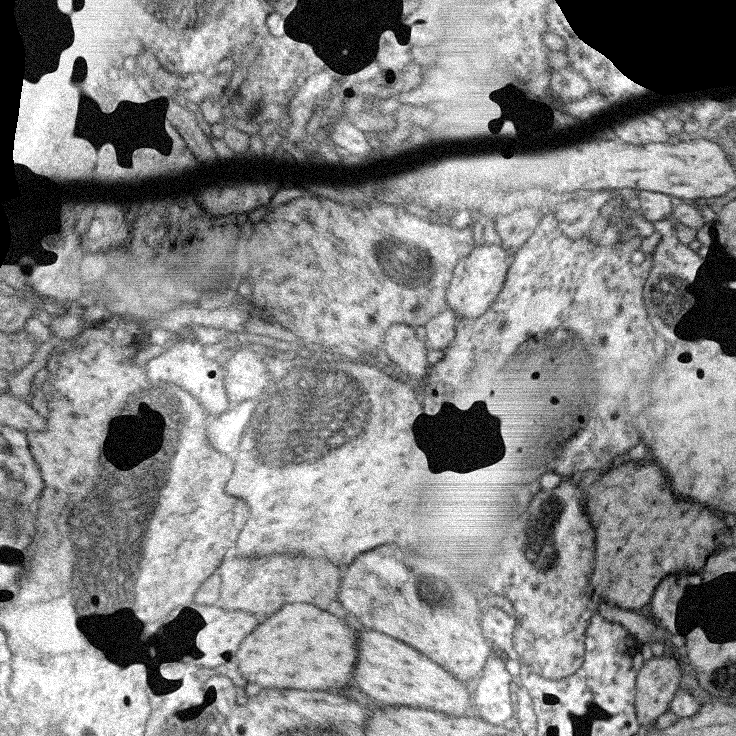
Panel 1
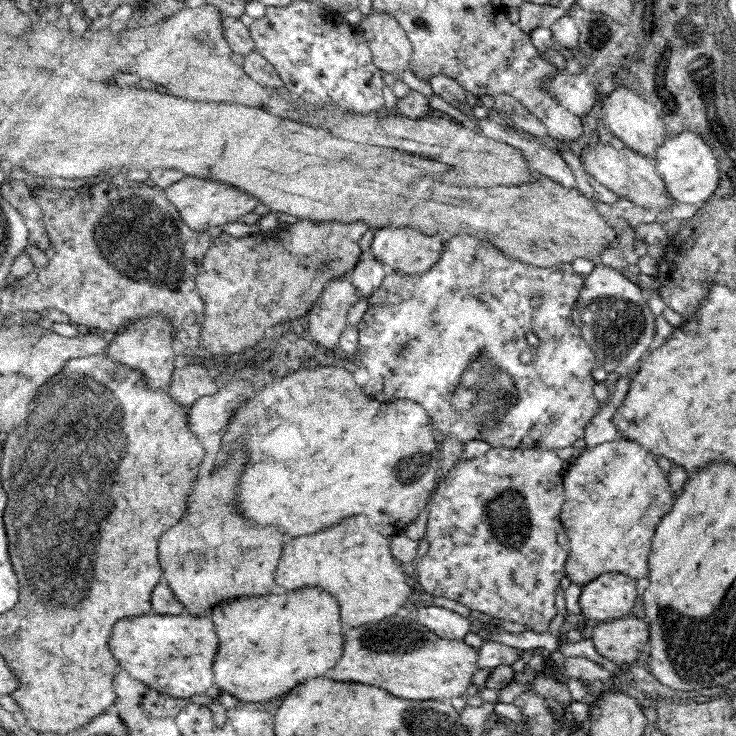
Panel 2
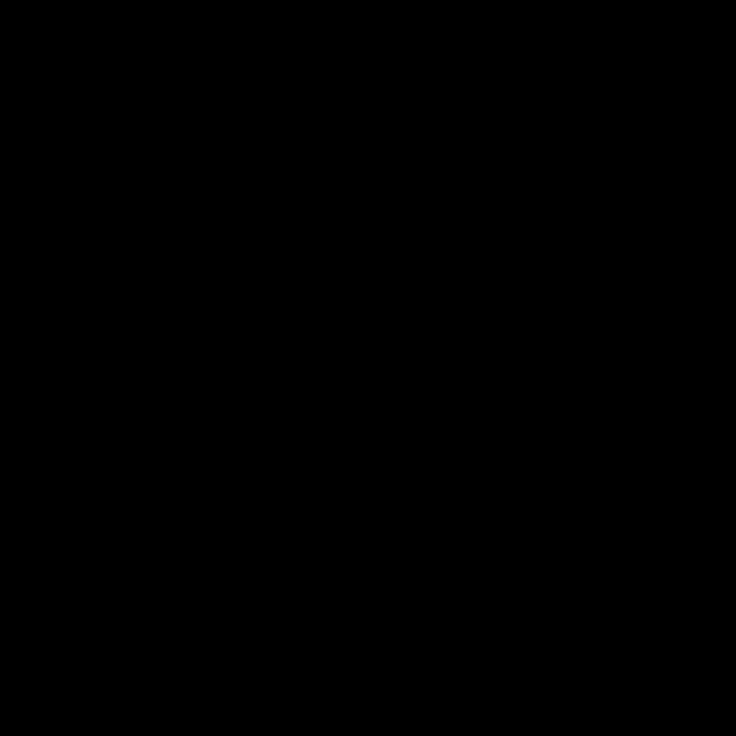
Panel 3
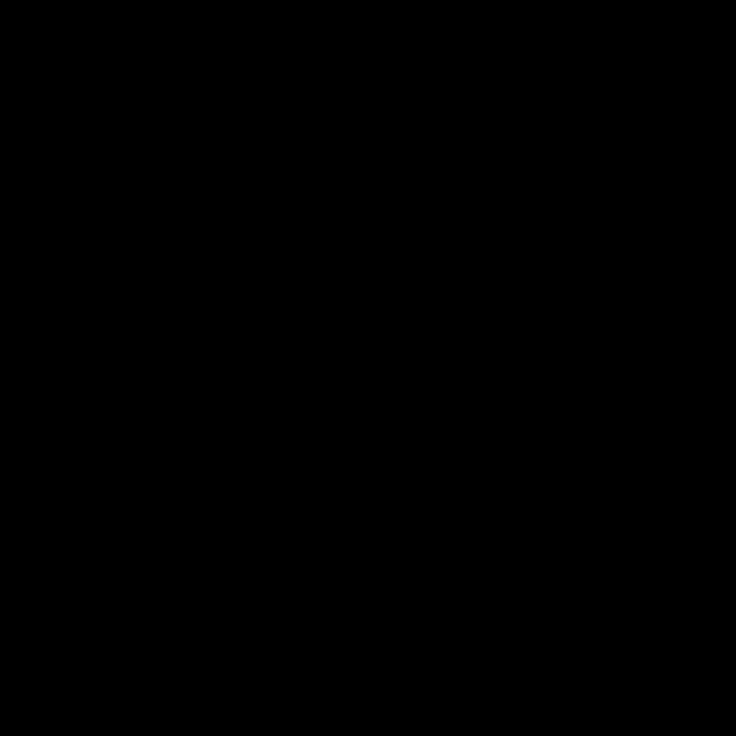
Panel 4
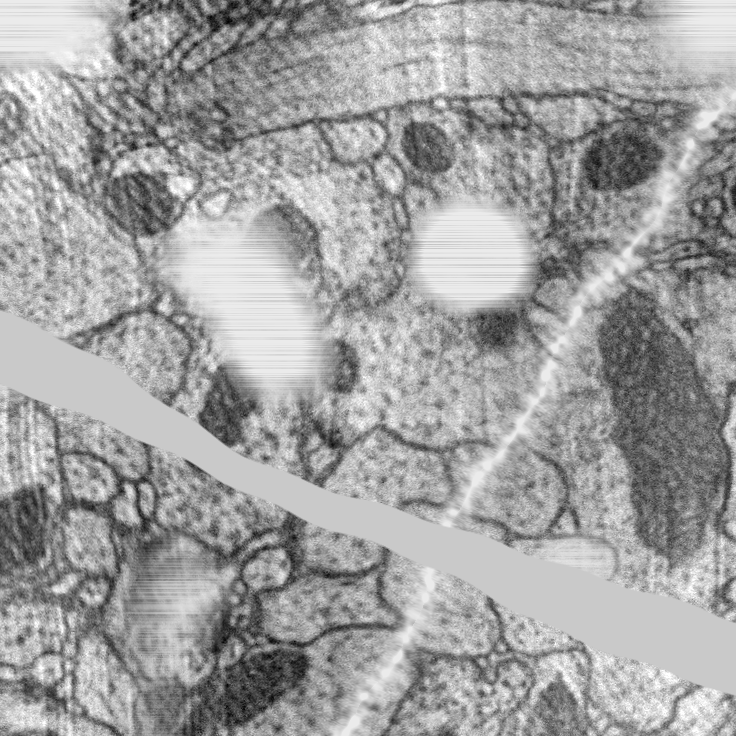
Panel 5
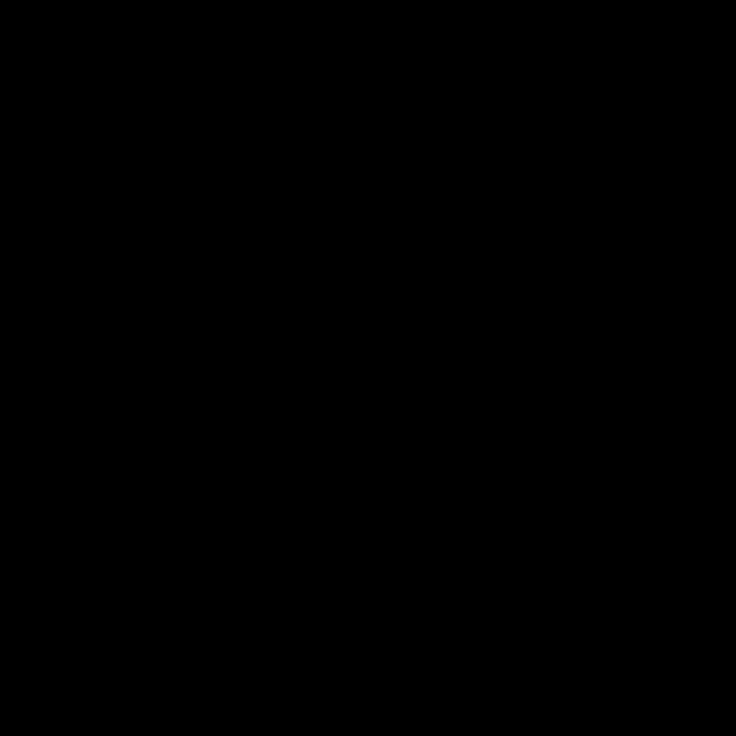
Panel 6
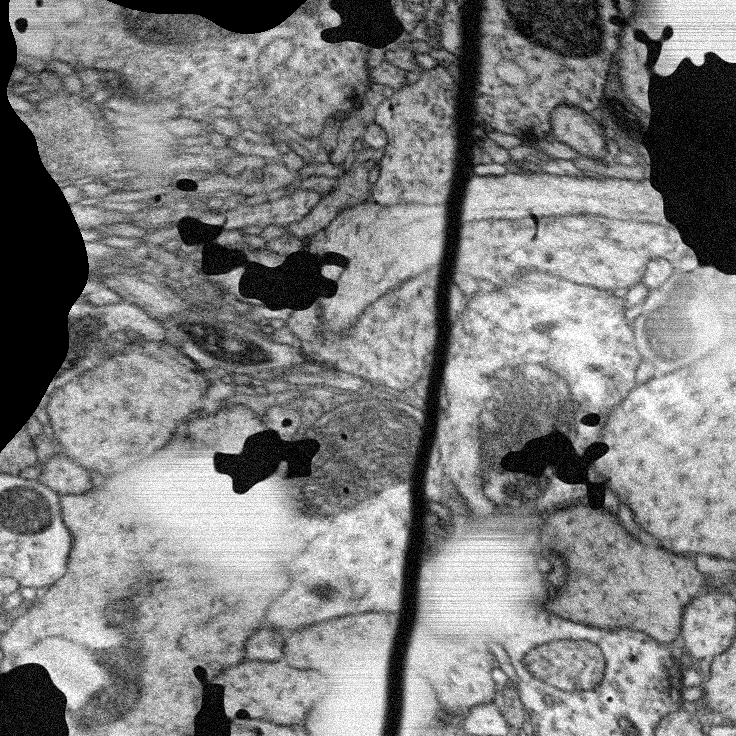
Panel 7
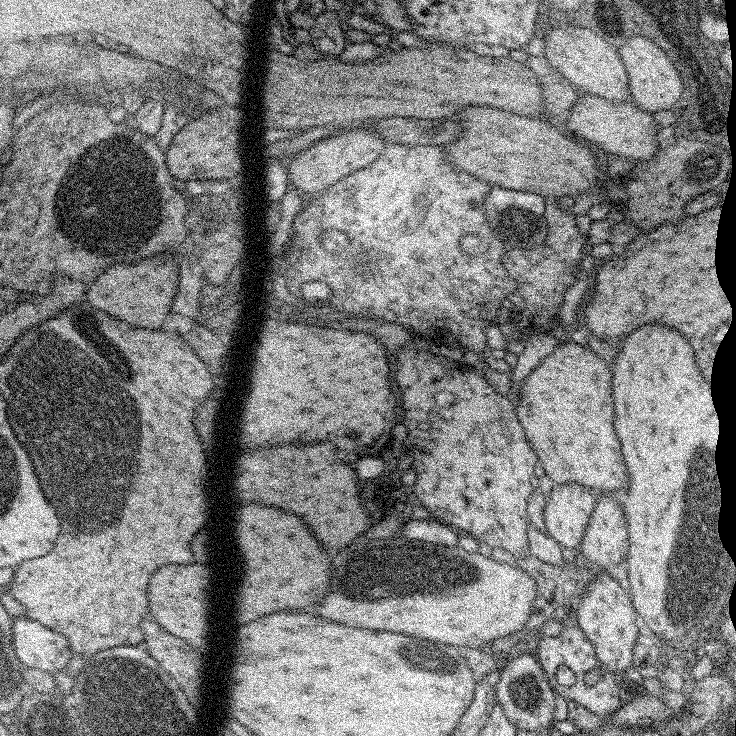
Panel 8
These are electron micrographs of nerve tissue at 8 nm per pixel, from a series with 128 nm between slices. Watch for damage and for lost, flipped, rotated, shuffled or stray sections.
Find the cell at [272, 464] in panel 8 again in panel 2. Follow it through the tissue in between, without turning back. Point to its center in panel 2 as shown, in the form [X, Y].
[354, 562]

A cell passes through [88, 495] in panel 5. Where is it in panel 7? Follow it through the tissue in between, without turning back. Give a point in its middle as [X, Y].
[712, 623]

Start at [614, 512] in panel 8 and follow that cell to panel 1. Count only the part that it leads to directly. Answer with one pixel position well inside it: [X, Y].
[657, 685]

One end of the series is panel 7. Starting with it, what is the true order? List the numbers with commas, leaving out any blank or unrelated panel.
7, 1, 5, 2, 8

